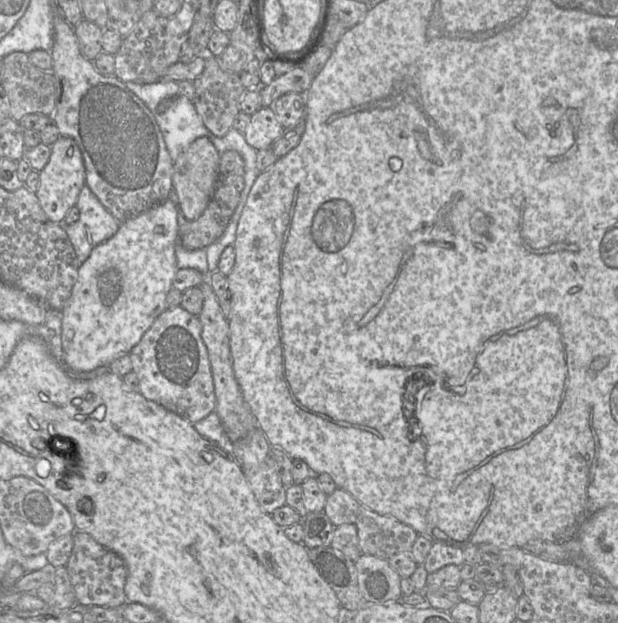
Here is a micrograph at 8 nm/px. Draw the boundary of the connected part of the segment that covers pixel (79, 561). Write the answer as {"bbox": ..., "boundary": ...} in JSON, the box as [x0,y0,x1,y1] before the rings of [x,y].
{"bbox":[65,531,127,607],"boundary":[[[75,531],[73,539],[74,546],[65,567],[74,588],[77,603],[85,606],[123,607],[127,602],[124,591],[127,570],[122,558],[106,549],[84,531]]]}

